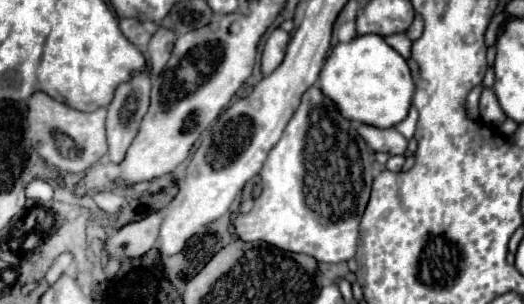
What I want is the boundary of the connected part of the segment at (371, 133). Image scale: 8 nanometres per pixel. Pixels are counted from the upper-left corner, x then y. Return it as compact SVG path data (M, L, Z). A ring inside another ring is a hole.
M359 124L357 132L367 142L367 146L373 148L375 152L387 152L391 156L397 156L397 154L405 154L407 150L407 140L395 128L383 130L377 126Z

